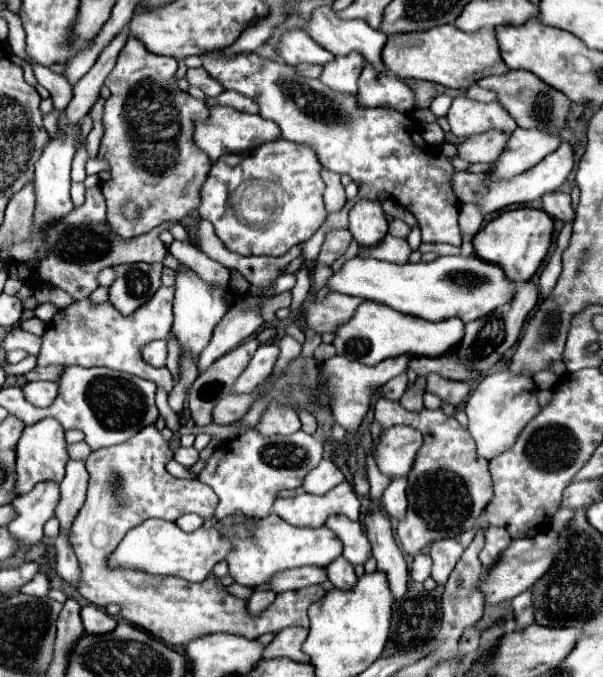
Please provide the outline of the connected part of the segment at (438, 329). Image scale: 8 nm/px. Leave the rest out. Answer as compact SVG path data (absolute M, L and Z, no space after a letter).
M365 301L357 307L351 321L337 329L333 345L339 355L373 367L389 357L399 357L399 355L439 357L461 343L463 327L465 327L463 321L459 321L455 317L433 323L433 321L423 321L421 317L411 317L407 313L399 313L399 311L391 309L389 305Z

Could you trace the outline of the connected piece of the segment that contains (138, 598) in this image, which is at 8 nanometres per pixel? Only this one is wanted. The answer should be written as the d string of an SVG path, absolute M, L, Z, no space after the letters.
M147 425L147 429L141 429L127 443L97 449L87 457L85 465L91 475L87 499L69 529L69 543L83 573L77 587L79 593L97 607L107 607L111 603L121 605L121 615L129 623L147 629L157 639L177 647L187 645L193 637L209 633L233 633L257 639L263 633L279 631L287 625L309 625L307 607L325 595L321 585L279 593L265 613L251 617L245 601L229 595L211 577L201 583L191 583L173 577L155 577L143 571L109 569L107 553L119 545L125 531L151 517L177 521L177 517L185 513L197 513L203 519L215 519L215 507L219 503L215 491L197 479L177 479L169 475L165 469L169 459L173 459L169 443L155 425Z

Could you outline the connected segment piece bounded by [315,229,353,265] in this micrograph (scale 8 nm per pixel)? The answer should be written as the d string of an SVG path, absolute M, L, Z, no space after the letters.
M337 229L337 231L329 231L327 235L325 235L325 243L323 243L323 247L321 247L321 253L319 253L319 257L317 257L317 265L319 263L323 263L323 265L331 265L335 259L339 259L343 253L345 253L345 249L349 247L349 243L351 243L351 233L347 231L347 229Z

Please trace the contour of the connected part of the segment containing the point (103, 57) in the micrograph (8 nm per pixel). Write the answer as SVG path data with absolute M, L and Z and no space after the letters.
M127 27L107 45L107 49L103 49L103 53L99 55L97 63L91 67L91 71L79 79L79 83L73 87L73 99L69 103L69 107L65 109L65 115L71 123L77 123L81 117L85 117L85 113L89 113L89 109L93 107L93 103L99 99L99 89L105 81L105 77L109 75L109 71L115 67L117 55L123 49L123 43L127 43L131 33L127 33Z

